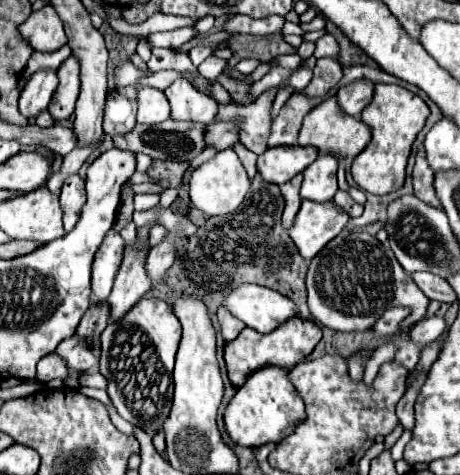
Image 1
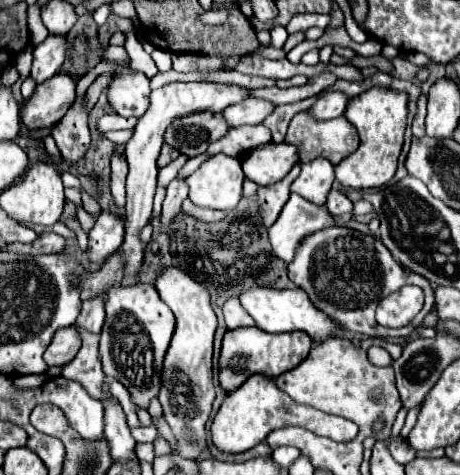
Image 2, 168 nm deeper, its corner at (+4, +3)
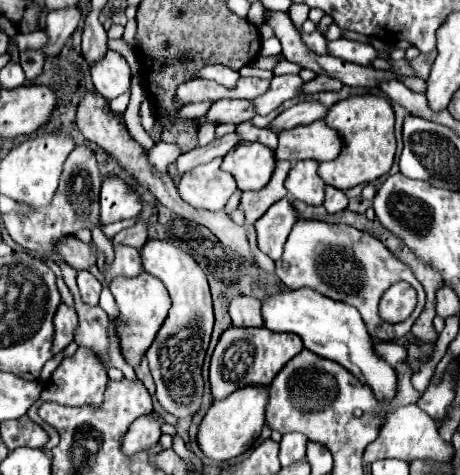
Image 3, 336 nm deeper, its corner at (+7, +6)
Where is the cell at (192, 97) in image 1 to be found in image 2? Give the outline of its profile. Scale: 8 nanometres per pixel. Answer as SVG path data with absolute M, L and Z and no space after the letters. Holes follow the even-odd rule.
M173 82L159 90L151 92L151 106L147 110L147 116L139 120L135 126L133 138L127 142L127 162L129 162L129 174L127 174L127 206L125 206L125 240L121 246L121 258L123 258L123 274L125 278L133 278L139 274L143 260L145 260L145 242L139 238L139 232L143 226L149 224L149 216L153 210L153 196L157 188L157 156L161 150L163 132L167 126L187 114L195 112L221 112L229 104L237 104L241 100L249 98L249 90L241 86L229 86L229 84L217 84L217 82Z

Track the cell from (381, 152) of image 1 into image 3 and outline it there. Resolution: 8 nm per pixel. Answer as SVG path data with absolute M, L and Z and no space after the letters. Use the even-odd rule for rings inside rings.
M358 95L348 97L336 105L332 105L324 117L324 121L338 131L342 139L342 151L336 159L324 161L318 167L318 175L326 185L336 189L350 189L360 183L370 183L382 175L386 175L392 167L396 153L394 139L394 113L390 103L378 95Z

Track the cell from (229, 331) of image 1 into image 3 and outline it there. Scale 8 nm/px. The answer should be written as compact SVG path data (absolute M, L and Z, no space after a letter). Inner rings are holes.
M238 295L230 303L230 317L234 327L262 327L262 303L254 297Z

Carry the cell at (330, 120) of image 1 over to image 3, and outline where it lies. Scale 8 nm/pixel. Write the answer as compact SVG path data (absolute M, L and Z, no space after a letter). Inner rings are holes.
M322 119L314 121L310 125L294 127L290 131L280 131L280 143L274 151L274 157L286 159L286 161L302 161L302 159L314 159L318 163L334 159L340 149L340 137L338 133L328 127Z

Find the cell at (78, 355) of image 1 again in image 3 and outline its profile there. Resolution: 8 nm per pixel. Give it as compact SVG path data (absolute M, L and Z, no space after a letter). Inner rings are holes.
M90 271L78 273L78 287L80 287L80 295L82 295L84 303L88 301L88 305L98 305L102 283Z

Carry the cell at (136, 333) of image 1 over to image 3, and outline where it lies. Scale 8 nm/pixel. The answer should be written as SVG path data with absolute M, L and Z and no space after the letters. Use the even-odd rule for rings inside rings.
M142 271L136 277L116 277L110 283L110 291L120 307L120 317L116 319L116 331L122 343L122 353L126 357L126 361L136 367L142 359L142 355L146 353L146 349L152 345L156 331L160 329L160 325L164 323L168 309L170 309L170 297L168 291L164 287L164 283L156 277L152 277L150 273Z

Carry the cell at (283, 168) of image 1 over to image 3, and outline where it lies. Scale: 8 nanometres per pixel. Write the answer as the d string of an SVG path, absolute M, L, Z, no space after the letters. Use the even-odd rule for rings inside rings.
M242 141L226 153L222 169L236 179L240 191L256 191L270 181L274 163L274 151L270 151L262 143Z

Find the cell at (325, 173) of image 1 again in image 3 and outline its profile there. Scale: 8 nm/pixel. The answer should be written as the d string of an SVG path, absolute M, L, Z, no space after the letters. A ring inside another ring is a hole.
M298 161L286 177L288 193L308 205L322 205L324 181L318 177L316 161Z

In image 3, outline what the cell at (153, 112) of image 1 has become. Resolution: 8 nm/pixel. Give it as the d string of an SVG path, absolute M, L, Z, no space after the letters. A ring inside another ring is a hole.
M108 51L100 61L90 63L92 83L106 99L114 99L130 89L130 67L120 53Z

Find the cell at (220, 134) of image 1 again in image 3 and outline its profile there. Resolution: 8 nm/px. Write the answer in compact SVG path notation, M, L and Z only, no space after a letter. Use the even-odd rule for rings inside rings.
M280 75L280 77L274 77L270 89L262 97L254 99L256 113L258 115L268 115L276 107L280 107L284 101L294 99L294 97L302 97L304 95L304 93L300 93L302 85L304 85L304 81L298 75Z

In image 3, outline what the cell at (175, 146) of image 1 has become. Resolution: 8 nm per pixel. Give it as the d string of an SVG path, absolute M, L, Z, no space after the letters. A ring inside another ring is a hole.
M220 99L198 121L200 121L200 125L204 121L244 123L244 121L250 121L254 115L256 115L256 109L252 109L252 101L244 101L244 99Z

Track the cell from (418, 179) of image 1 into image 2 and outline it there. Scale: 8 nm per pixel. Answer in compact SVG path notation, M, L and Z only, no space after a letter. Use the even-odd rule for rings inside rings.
M421 96L417 102L417 116L413 120L413 136L415 138L425 136L425 104L427 104L427 96Z

